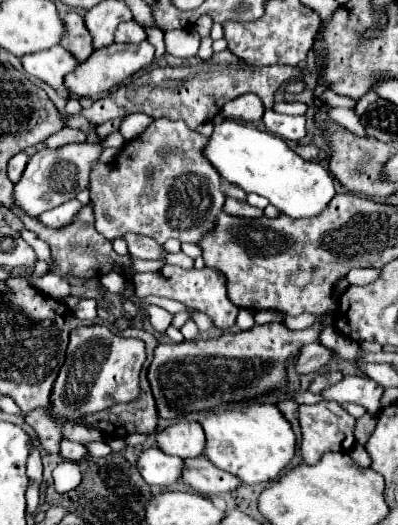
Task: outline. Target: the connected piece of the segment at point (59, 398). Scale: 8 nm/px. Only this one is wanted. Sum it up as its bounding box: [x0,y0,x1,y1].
[25,324,145,454]

